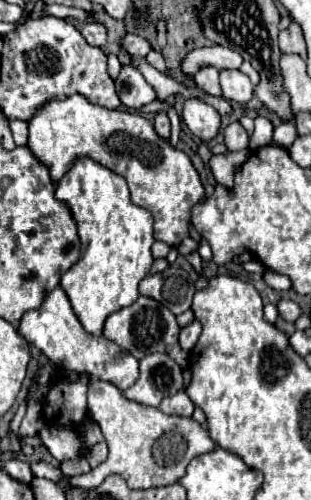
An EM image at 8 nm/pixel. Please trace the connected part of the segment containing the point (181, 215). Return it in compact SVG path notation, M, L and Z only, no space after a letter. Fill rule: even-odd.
M74 94L66 100L52 100L42 106L34 120L30 120L28 128L28 148L34 158L48 168L52 182L60 182L78 158L92 158L104 168L110 168L126 178L130 200L152 212L154 240L176 248L188 236L190 210L204 196L200 176L186 152L160 138L152 122L148 122L142 114L130 110L108 110Z

